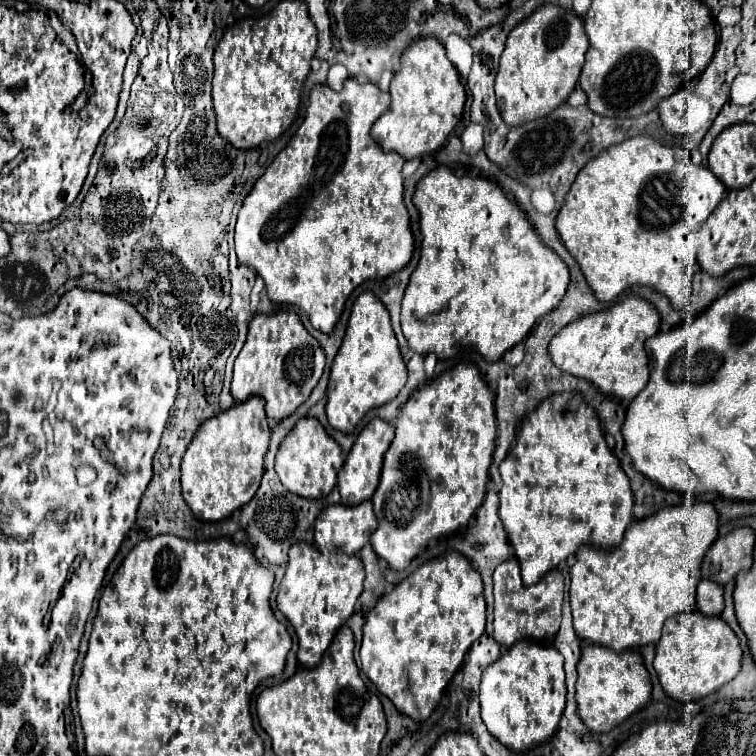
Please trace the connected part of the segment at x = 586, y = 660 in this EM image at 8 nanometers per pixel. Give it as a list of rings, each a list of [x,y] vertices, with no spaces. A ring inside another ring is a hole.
[[[589,643],[581,649],[577,673],[577,709],[591,733],[609,733],[651,699],[651,677],[641,653],[635,649],[617,653],[605,645]]]

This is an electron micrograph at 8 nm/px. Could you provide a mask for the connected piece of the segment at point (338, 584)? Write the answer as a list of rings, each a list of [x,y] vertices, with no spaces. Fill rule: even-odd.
[[[297,543],[289,551],[285,577],[279,585],[277,607],[295,627],[299,637],[297,659],[305,667],[317,665],[329,647],[337,629],[353,615],[355,603],[363,591],[365,569],[359,557],[347,553],[321,553],[311,543]]]

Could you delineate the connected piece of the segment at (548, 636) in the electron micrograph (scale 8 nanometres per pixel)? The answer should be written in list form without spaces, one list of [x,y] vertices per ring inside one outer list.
[[[507,559],[501,565],[497,565],[493,573],[493,583],[495,583],[495,593],[493,593],[495,595],[495,603],[493,603],[495,641],[505,647],[511,647],[515,641],[523,641],[523,639],[553,643],[553,637],[557,635],[559,621],[561,621],[561,603],[563,603],[563,593],[565,593],[563,575],[557,569],[553,569],[545,573],[539,583],[525,587],[521,583],[517,561]]]

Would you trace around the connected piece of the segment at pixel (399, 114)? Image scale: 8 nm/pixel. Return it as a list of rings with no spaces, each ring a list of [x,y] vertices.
[[[419,37],[411,41],[401,55],[401,65],[391,79],[391,105],[373,123],[371,137],[385,149],[395,151],[403,159],[437,153],[449,133],[461,119],[465,105],[465,87],[453,63],[447,59],[445,47],[435,37]]]

